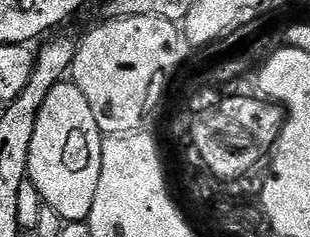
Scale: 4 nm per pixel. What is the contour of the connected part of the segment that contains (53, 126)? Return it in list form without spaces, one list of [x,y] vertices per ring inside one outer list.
[[[62,82],[47,94],[43,102],[43,110],[39,110],[39,118],[35,122],[35,135],[31,138],[31,154],[29,155],[29,175],[27,179],[39,190],[41,203],[46,208],[55,210],[62,221],[88,221],[91,206],[95,206],[95,190],[99,190],[99,174],[103,170],[103,133],[99,130],[99,122],[95,122],[95,114],[91,114],[91,102],[72,82]]]

